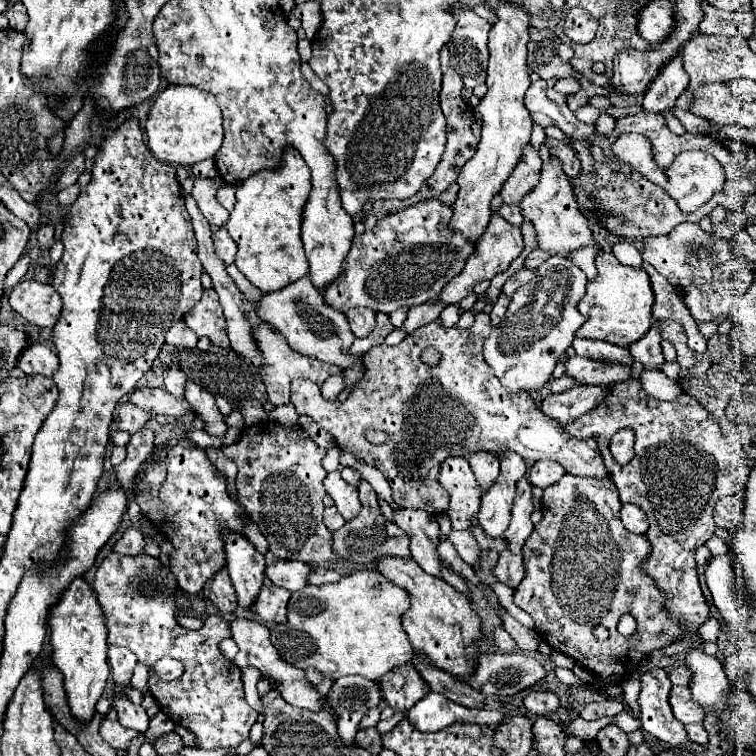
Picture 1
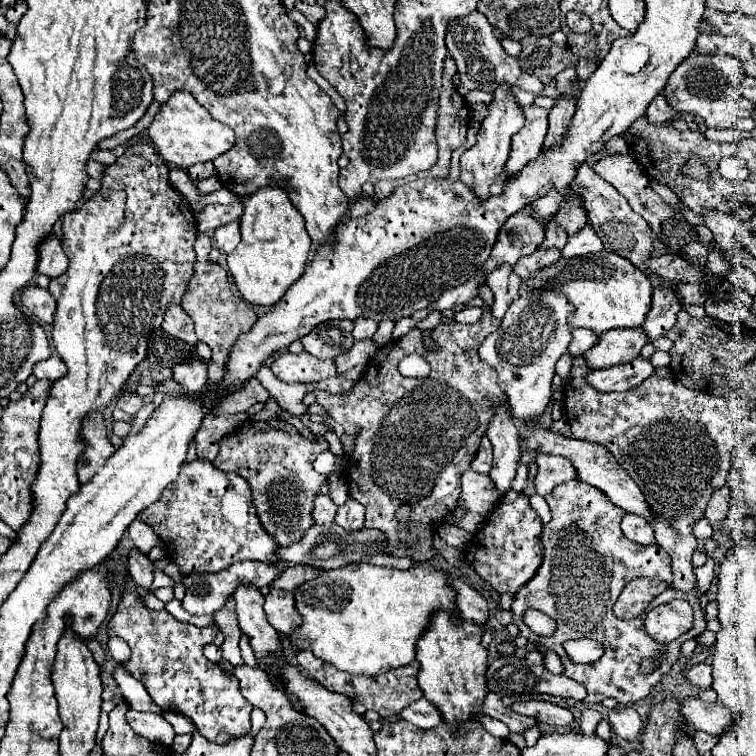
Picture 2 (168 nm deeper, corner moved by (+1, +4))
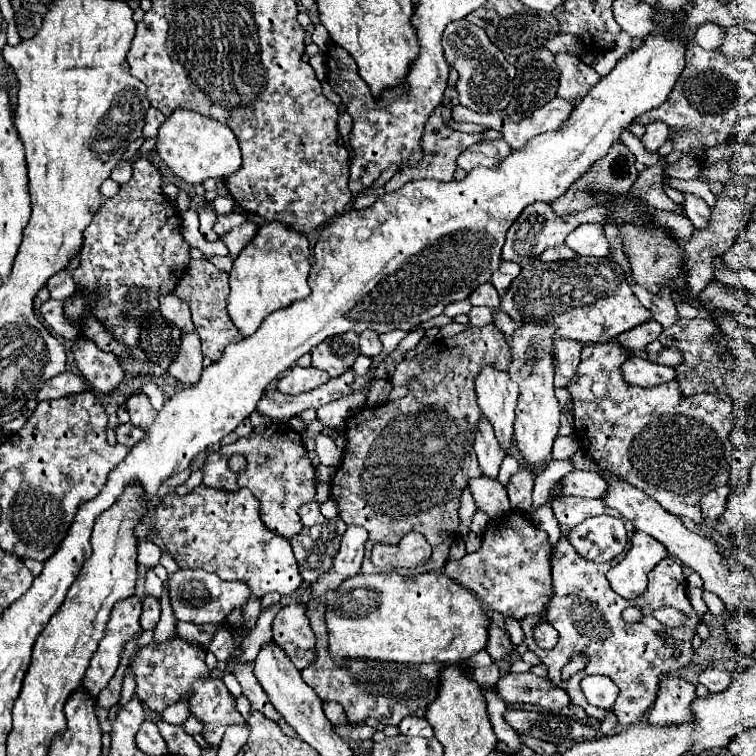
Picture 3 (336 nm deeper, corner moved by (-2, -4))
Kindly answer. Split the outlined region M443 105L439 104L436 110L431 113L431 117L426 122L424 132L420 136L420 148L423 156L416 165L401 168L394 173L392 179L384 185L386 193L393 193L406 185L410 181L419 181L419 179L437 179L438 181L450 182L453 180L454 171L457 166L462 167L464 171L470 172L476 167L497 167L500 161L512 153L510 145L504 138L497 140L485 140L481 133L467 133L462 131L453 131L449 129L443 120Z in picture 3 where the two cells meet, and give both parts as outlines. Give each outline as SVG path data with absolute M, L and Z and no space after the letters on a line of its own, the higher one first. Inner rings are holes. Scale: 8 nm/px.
M439 104L436 110L431 113L428 122L426 122L424 132L420 136L420 148L423 154L420 161L416 165L401 168L397 173L394 173L392 179L383 187L386 193L393 193L397 189L400 189L400 187L406 185L406 183L419 181L419 179L429 178L443 182L452 181L459 155L464 152L464 149L485 141L481 133L467 133L449 129L443 120L442 111L443 105Z
M504 138L485 140L464 149L464 152L457 159L457 166L462 167L467 172L476 167L493 168L497 167L500 161L507 158L510 153L512 153L512 149Z

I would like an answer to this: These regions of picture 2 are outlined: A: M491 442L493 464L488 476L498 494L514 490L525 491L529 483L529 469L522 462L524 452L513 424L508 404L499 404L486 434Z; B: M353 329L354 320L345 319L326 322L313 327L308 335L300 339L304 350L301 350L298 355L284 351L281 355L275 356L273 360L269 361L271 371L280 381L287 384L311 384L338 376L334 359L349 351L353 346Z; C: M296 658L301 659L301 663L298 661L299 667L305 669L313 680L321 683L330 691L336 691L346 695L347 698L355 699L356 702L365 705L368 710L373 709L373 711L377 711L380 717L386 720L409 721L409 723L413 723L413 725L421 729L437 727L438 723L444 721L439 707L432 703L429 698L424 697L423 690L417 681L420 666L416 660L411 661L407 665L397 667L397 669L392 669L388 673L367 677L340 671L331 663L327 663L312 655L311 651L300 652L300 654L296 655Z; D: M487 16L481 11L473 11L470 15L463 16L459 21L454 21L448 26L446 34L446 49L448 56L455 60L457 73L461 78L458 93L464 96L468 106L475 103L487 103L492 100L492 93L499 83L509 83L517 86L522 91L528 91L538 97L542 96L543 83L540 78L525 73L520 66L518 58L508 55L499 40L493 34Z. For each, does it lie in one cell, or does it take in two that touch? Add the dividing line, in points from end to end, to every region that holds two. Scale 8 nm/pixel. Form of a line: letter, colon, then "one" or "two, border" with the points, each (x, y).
A: two, border (521, 462), (516, 468), (515, 478), (511, 485), (512, 489)
B: two, border (303, 350), (320, 358), (333, 359)
C: two, border (423, 696), (405, 706), (395, 718)
D: two, border (491, 94), (480, 89), (471, 89), (463, 95)

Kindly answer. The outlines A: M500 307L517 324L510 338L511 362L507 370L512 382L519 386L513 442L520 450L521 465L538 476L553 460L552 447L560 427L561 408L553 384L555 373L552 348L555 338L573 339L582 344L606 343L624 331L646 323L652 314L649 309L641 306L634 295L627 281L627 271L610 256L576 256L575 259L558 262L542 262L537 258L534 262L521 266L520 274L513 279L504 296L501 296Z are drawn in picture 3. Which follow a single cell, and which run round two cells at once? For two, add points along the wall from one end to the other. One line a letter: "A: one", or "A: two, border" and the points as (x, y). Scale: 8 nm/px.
A: two, border (517, 324), (521, 321), (531, 322), (534, 325), (551, 323), (555, 327), (557, 337)

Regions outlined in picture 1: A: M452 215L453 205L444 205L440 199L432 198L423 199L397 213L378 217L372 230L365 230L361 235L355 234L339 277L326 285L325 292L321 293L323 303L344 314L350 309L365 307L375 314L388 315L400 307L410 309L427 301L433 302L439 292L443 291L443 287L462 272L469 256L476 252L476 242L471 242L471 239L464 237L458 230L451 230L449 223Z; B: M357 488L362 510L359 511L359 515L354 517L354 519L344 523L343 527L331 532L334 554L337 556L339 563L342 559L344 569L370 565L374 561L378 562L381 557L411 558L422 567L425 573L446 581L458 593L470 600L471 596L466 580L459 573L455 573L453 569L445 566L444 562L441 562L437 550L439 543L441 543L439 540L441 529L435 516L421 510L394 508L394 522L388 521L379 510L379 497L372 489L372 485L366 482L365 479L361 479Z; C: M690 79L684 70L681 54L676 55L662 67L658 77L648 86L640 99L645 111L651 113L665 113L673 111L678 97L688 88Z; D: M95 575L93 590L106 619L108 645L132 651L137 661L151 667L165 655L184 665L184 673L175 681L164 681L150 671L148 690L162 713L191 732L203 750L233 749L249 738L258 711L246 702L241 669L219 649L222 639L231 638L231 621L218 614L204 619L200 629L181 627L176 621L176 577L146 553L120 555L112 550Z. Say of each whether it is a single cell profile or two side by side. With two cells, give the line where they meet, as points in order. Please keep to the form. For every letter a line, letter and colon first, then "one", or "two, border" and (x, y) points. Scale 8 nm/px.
A: one
B: two, border (395, 521), (395, 524), (409, 539), (408, 548), (411, 557)
C: one
D: one

